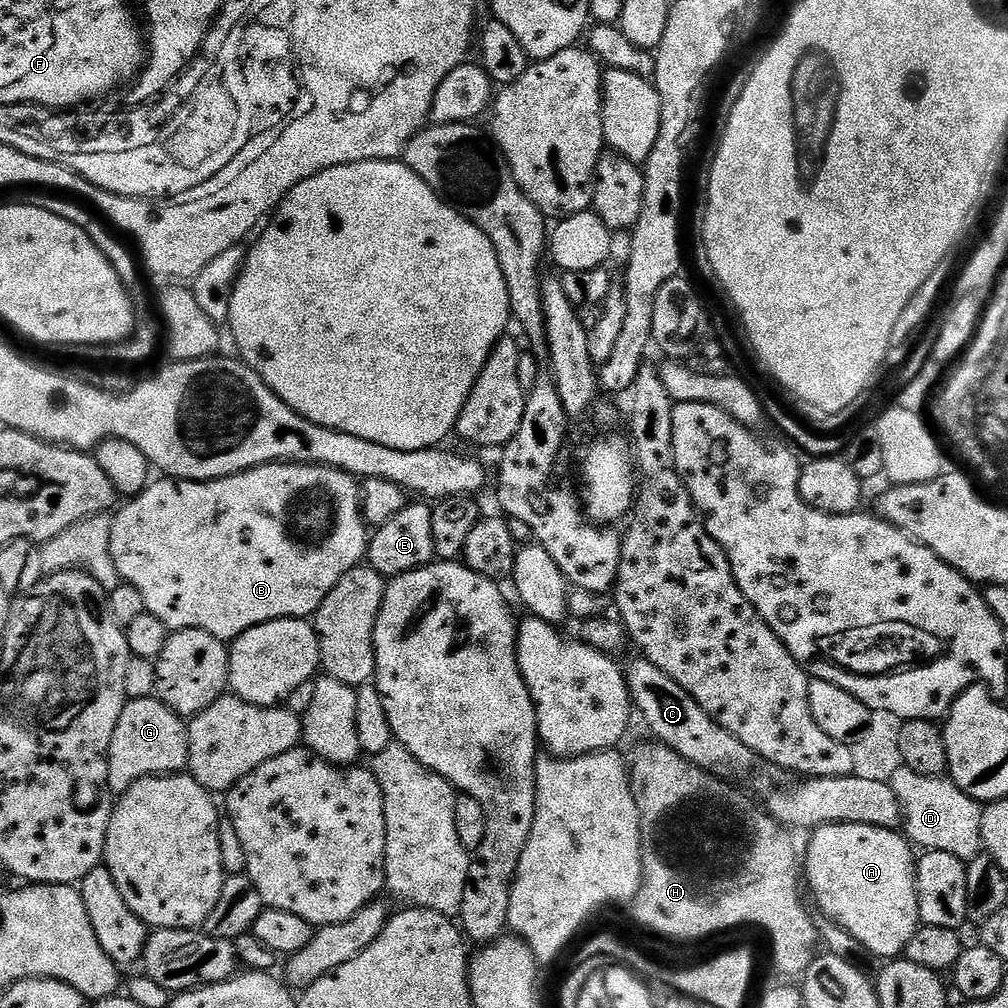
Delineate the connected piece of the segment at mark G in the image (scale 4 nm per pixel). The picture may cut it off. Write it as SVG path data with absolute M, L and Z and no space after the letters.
M155 695L137 700L129 700L122 710L122 718L118 718L118 726L114 726L114 738L110 738L108 751L108 785L114 794L130 790L134 782L147 776L170 776L180 774L188 767L190 742L188 741L188 725L185 717L178 715L170 706L166 706Z

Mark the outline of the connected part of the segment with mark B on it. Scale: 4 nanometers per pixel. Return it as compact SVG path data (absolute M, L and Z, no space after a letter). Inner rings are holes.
M277 462L263 464L233 476L223 476L221 480L156 479L153 479L139 496L131 497L125 503L128 505L124 509L121 507L112 516L110 554L114 558L114 566L118 566L121 581L134 586L134 590L138 590L138 594L142 594L144 611L154 614L154 618L158 618L158 622L165 624L172 632L193 628L202 630L219 640L231 642L242 634L246 634L246 630L250 630L254 626L262 626L266 622L315 617L326 594L330 594L330 590L334 590L334 586L338 586L338 582L342 582L342 578L347 572L361 567L362 561L368 555L370 529L364 520L364 511L360 505L361 485L358 483L357 477L346 474L337 468L327 468L324 464Z

